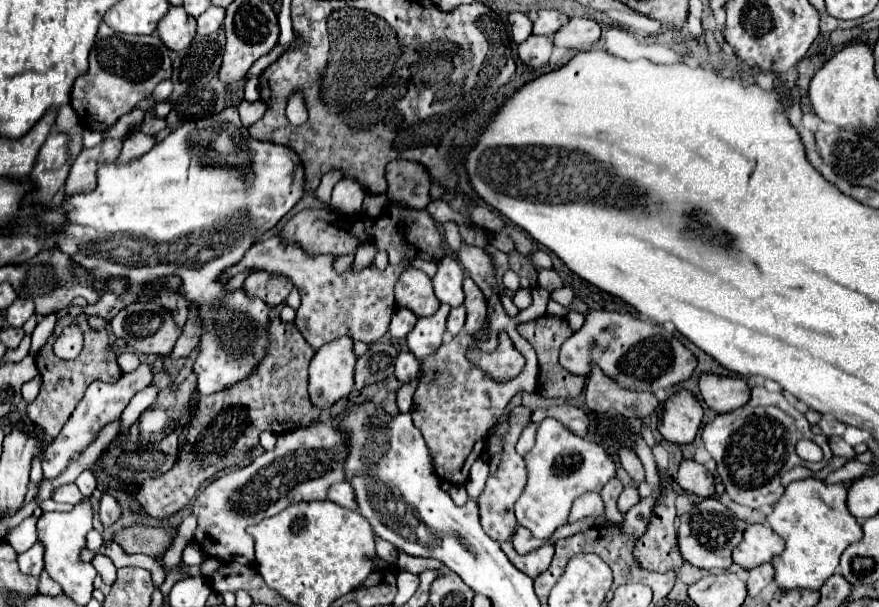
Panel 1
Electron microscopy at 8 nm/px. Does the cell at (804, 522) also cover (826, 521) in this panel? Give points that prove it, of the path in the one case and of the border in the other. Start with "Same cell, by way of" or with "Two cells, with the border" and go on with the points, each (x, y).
Same cell, by way of (815, 522)

